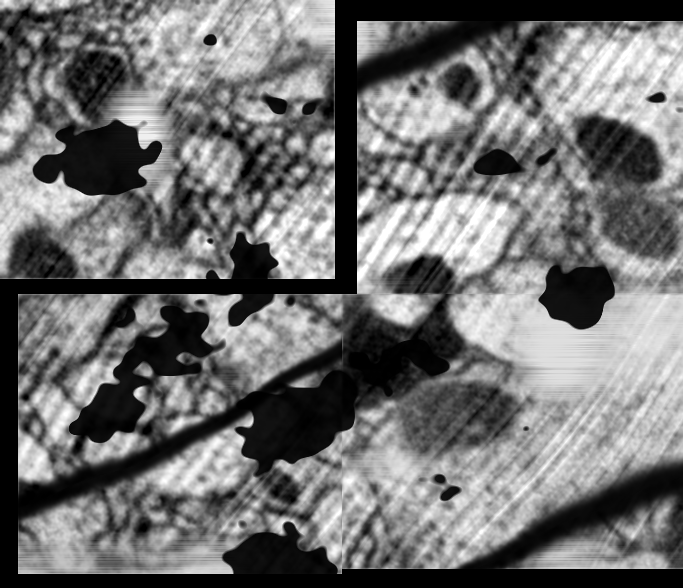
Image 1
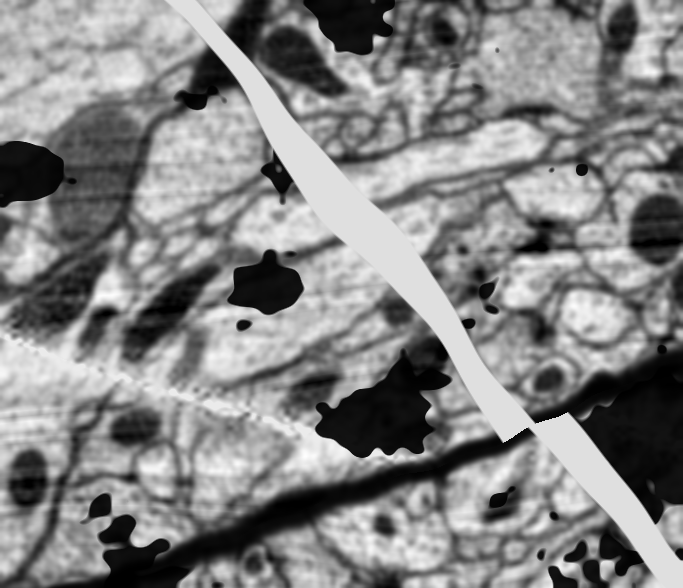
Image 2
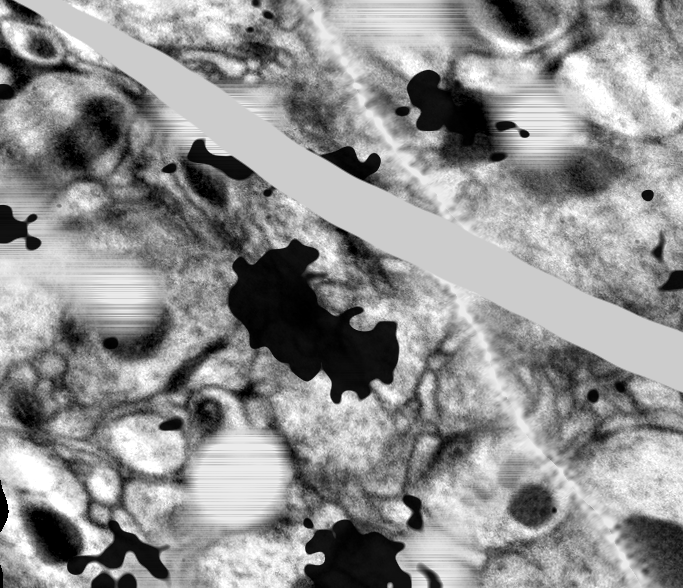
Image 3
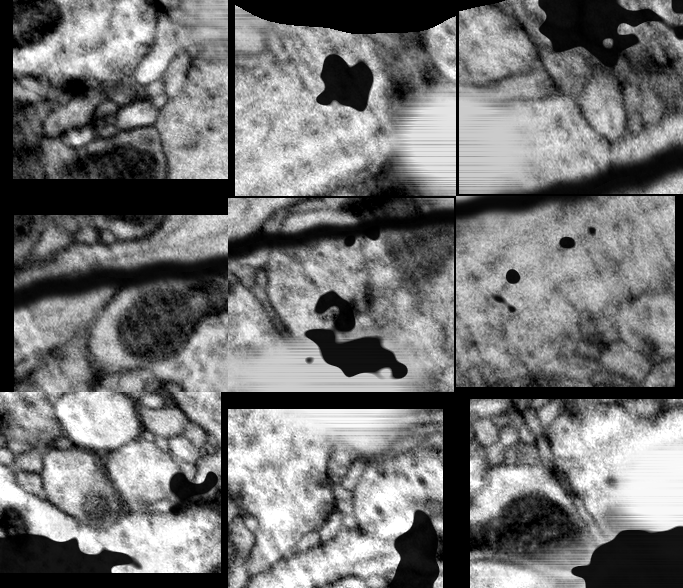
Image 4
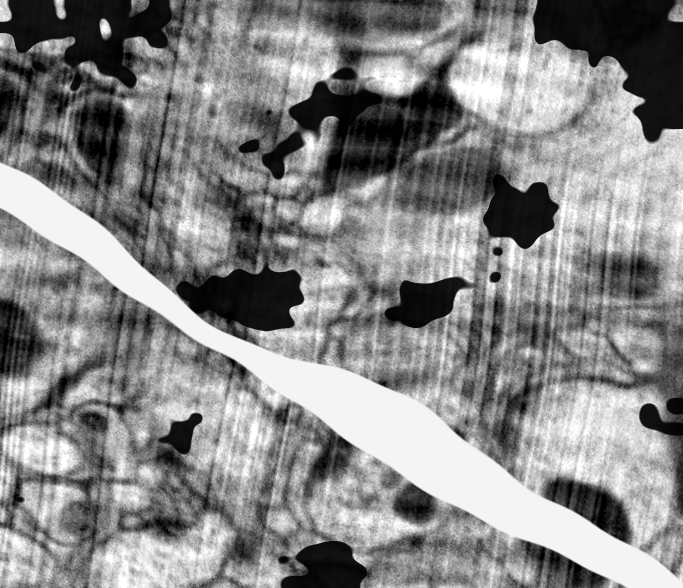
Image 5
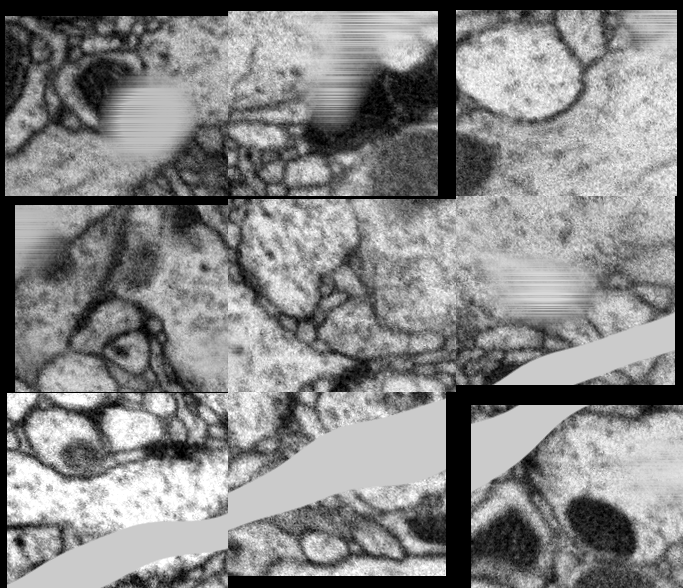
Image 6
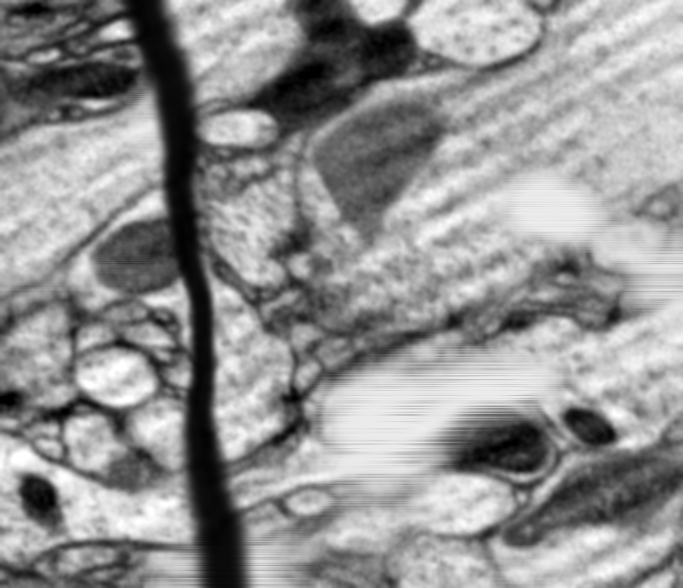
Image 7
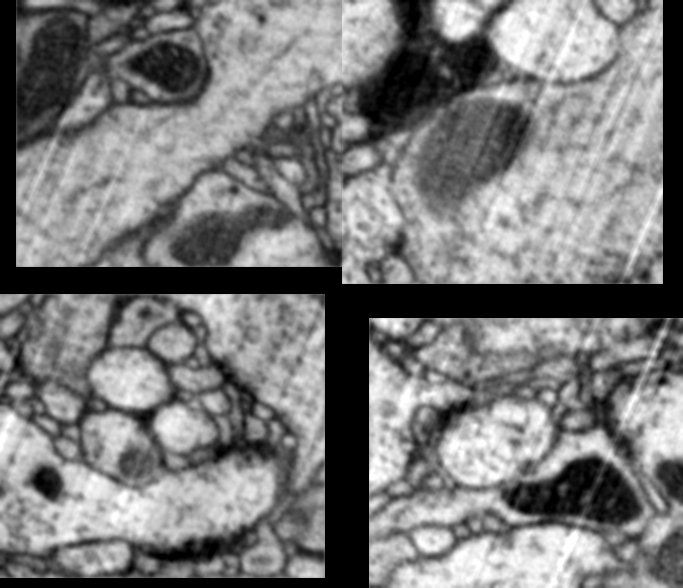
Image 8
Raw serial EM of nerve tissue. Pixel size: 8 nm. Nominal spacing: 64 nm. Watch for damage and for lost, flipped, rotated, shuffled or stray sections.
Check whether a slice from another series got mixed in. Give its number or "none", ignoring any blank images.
2

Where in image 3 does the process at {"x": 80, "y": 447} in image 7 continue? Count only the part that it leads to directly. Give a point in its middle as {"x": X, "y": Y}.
{"x": 170, "y": 516}

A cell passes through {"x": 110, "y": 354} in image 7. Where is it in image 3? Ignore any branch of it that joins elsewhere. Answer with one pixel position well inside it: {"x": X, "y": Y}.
{"x": 142, "y": 443}

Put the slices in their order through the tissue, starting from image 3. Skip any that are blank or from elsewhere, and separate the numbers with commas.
3, 5, 1, 6, 8, 4, 7

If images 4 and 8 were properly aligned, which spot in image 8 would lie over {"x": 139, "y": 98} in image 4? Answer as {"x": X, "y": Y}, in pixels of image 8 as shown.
{"x": 176, "y": 3}

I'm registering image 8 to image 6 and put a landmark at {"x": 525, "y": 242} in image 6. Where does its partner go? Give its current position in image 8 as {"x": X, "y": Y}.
{"x": 579, "y": 217}

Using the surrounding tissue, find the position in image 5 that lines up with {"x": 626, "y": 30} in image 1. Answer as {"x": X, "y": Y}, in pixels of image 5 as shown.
{"x": 611, "y": 387}

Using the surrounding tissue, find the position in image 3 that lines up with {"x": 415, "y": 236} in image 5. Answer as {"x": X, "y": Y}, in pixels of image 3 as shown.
{"x": 524, "y": 223}

